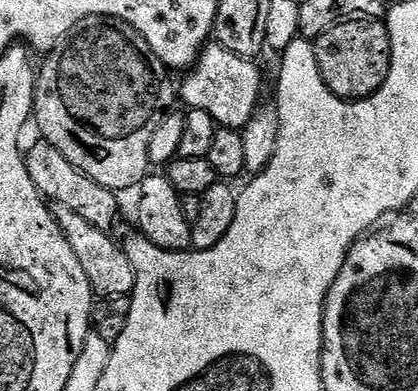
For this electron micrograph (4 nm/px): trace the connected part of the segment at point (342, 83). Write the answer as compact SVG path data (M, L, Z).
M363 16L343 19L315 39L313 46L323 82L332 90L332 94L338 95L344 101L364 101L380 90L386 76L389 75L392 63L392 41L387 25L379 19L367 19Z

